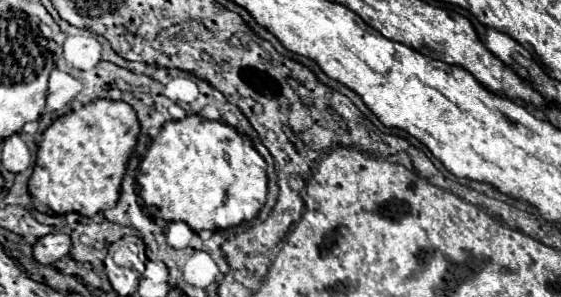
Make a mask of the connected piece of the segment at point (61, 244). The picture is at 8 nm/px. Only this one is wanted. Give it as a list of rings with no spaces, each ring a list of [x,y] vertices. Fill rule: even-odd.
[[[49,233],[47,237],[39,237],[39,241],[33,245],[33,257],[43,265],[55,263],[57,259],[69,255],[69,251],[71,239],[63,233]]]

